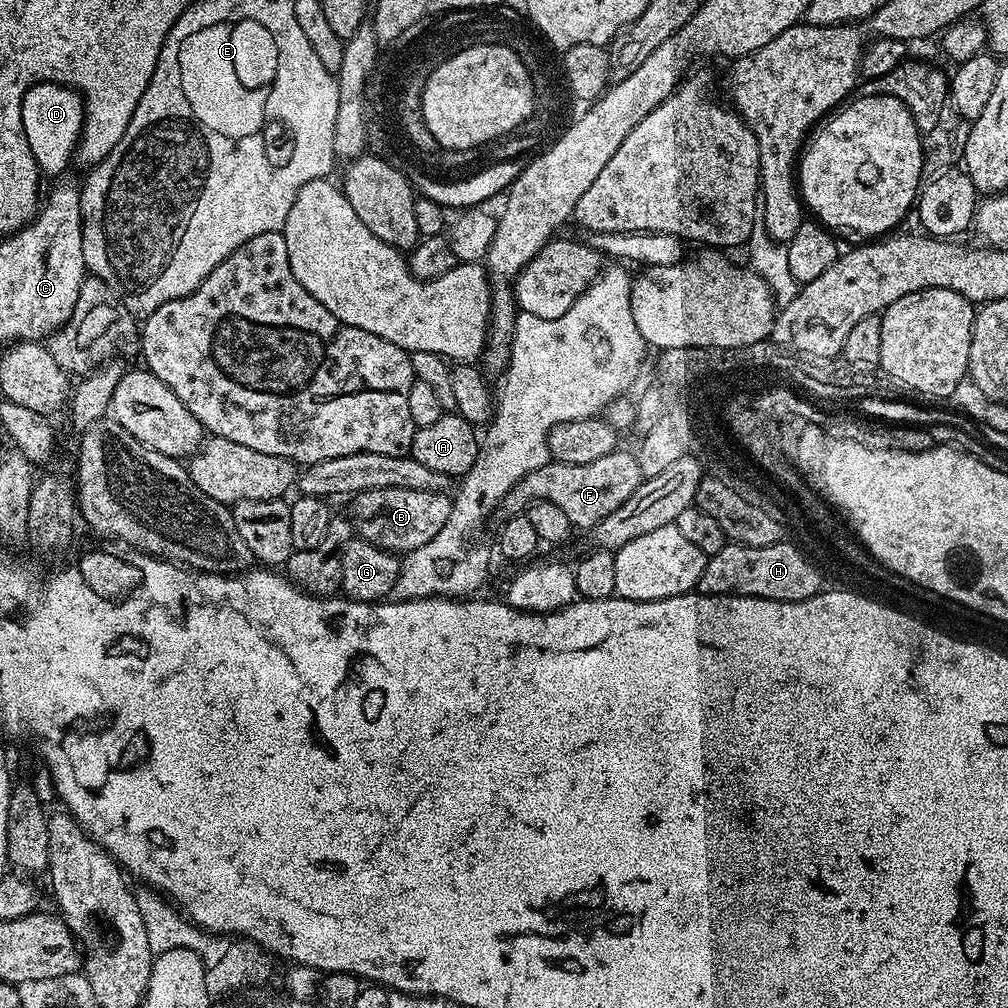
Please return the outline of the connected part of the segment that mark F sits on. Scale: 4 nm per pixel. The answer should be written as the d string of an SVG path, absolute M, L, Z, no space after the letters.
M617 450L606 454L606 458L598 458L595 462L582 462L571 464L570 462L558 462L552 460L549 463L538 466L538 470L530 470L522 482L515 484L506 494L502 502L502 508L508 514L520 514L527 509L529 504L535 504L538 500L549 500L558 506L570 518L573 529L590 530L606 514L611 514L638 490L642 483L640 467L635 455L631 451Z

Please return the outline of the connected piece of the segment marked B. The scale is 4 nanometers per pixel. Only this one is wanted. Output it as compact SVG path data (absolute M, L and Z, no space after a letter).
M366 490L351 501L350 519L354 532L361 540L385 548L393 554L407 554L426 546L450 518L452 496L448 492L423 492L422 490Z

